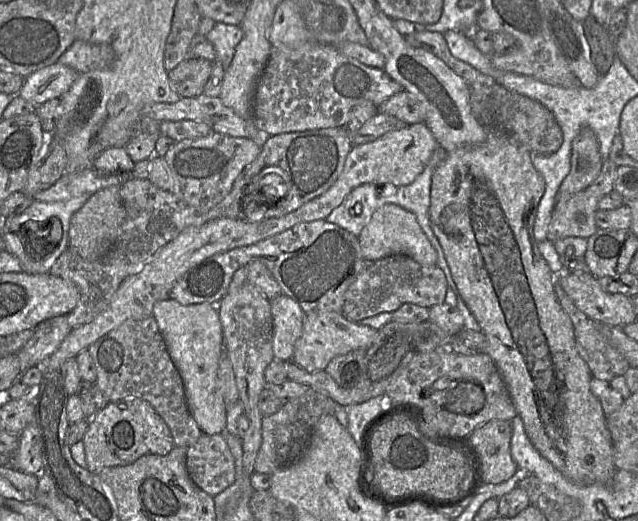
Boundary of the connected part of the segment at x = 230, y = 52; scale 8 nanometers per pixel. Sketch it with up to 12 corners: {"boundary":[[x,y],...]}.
{"boundary":[[216,22],[207,38],[226,70],[243,38],[239,25]]}

